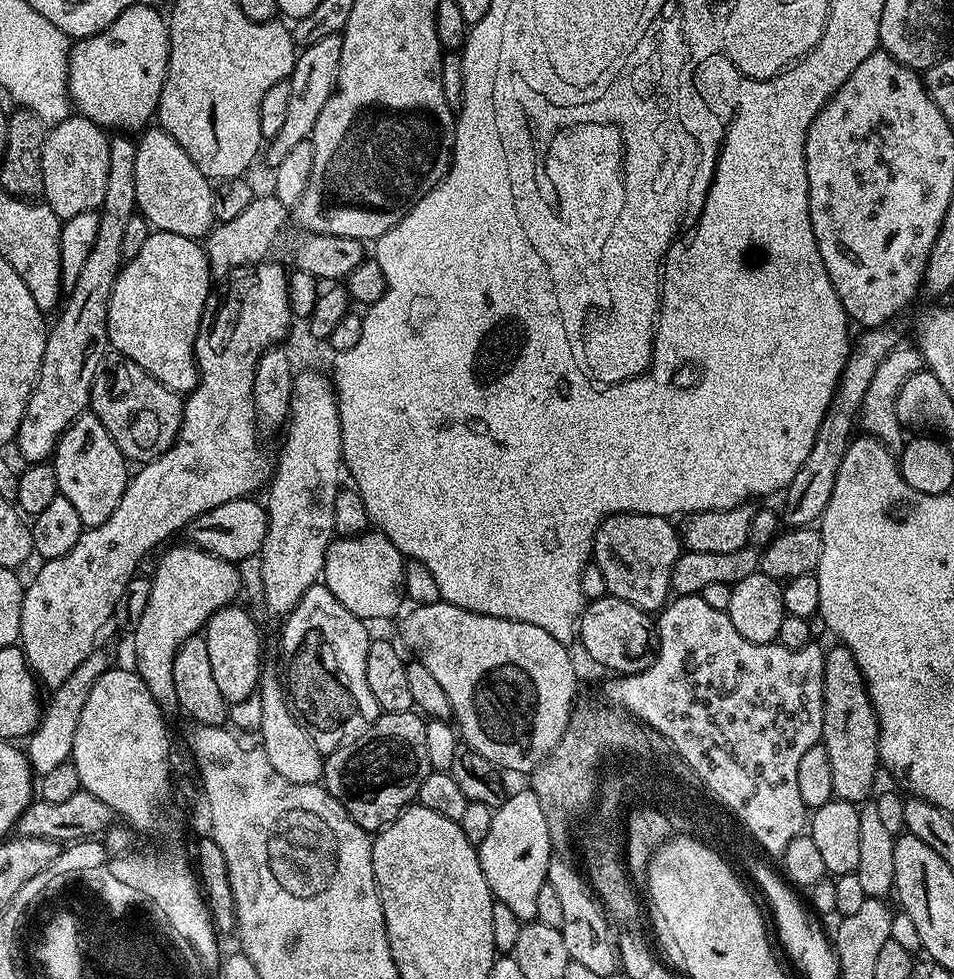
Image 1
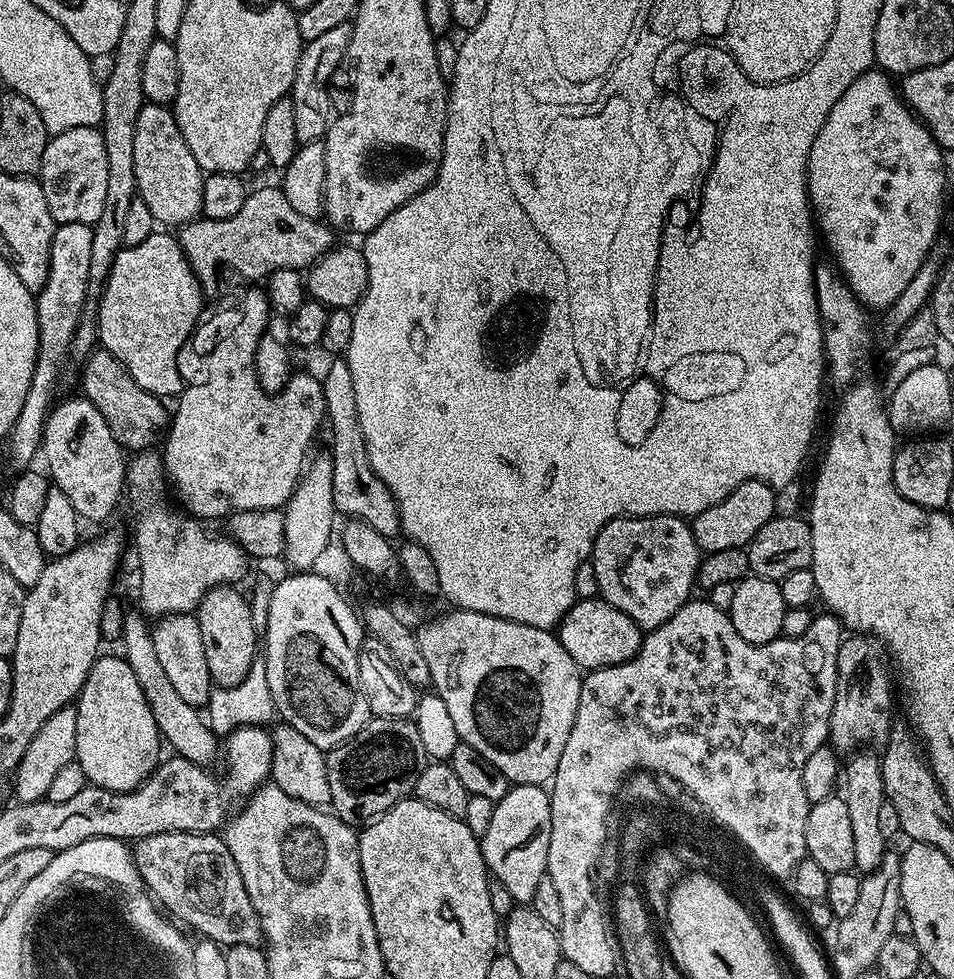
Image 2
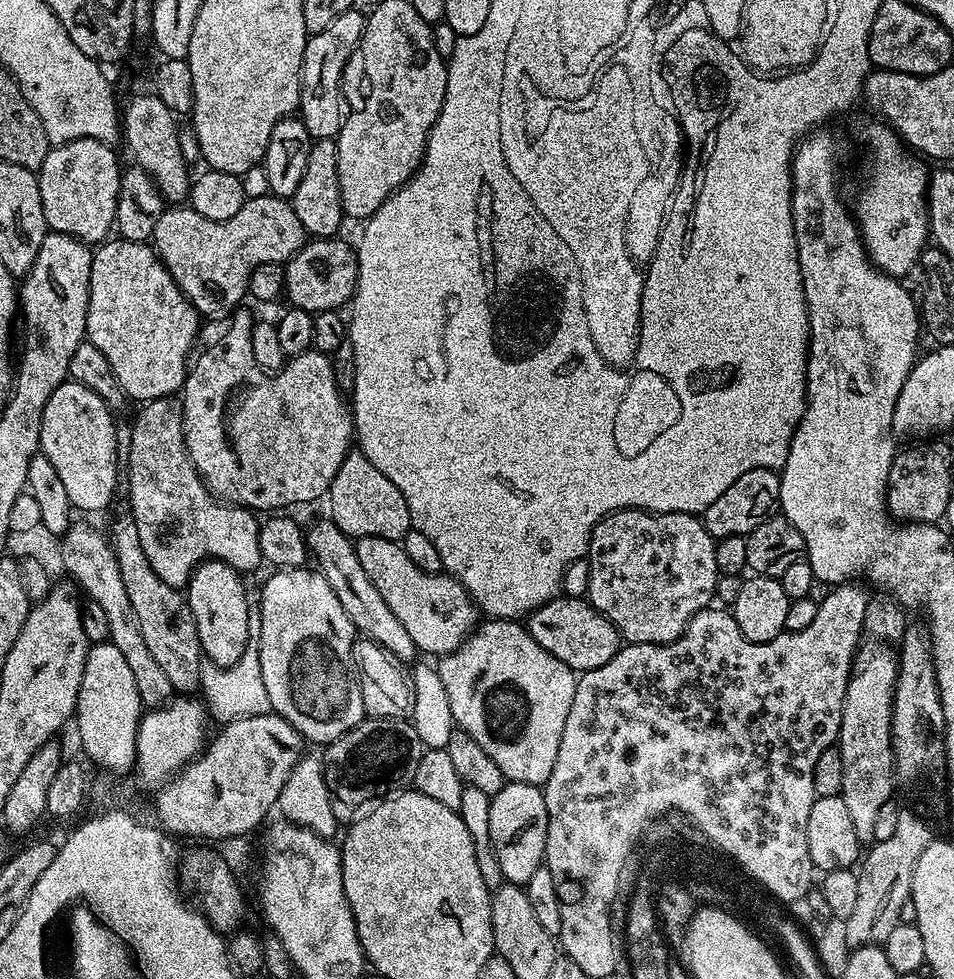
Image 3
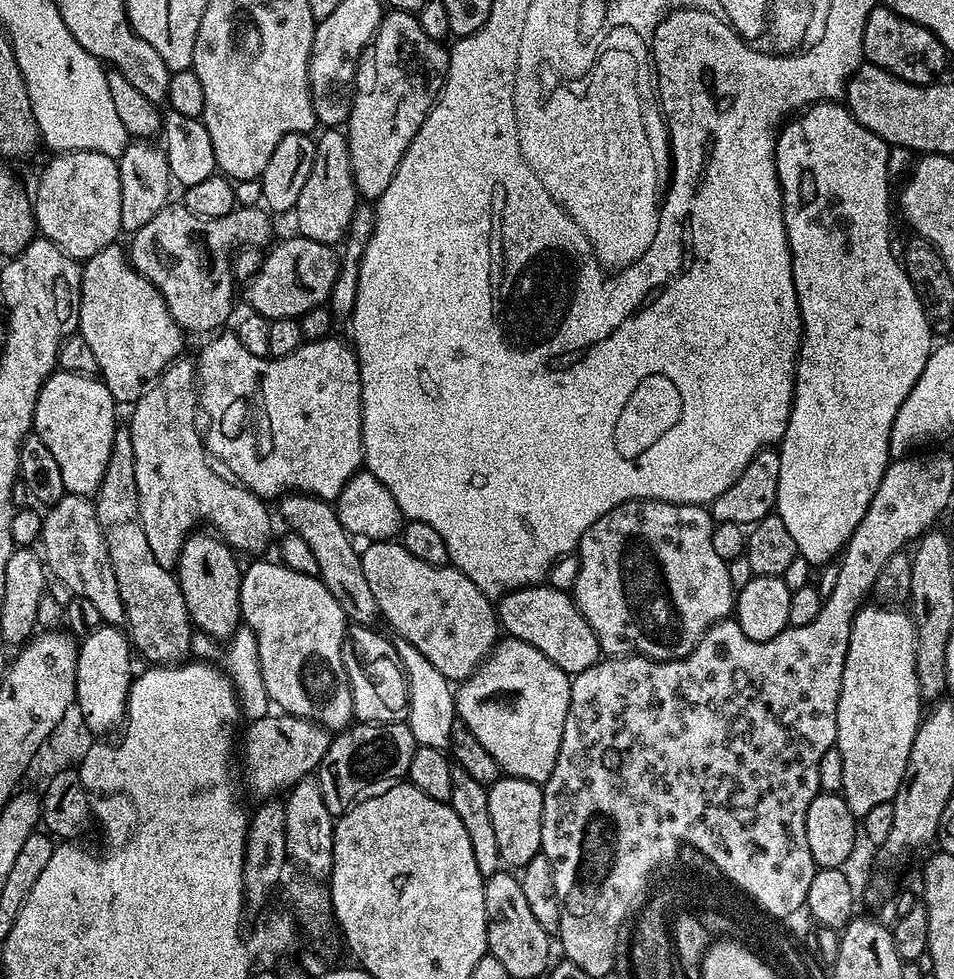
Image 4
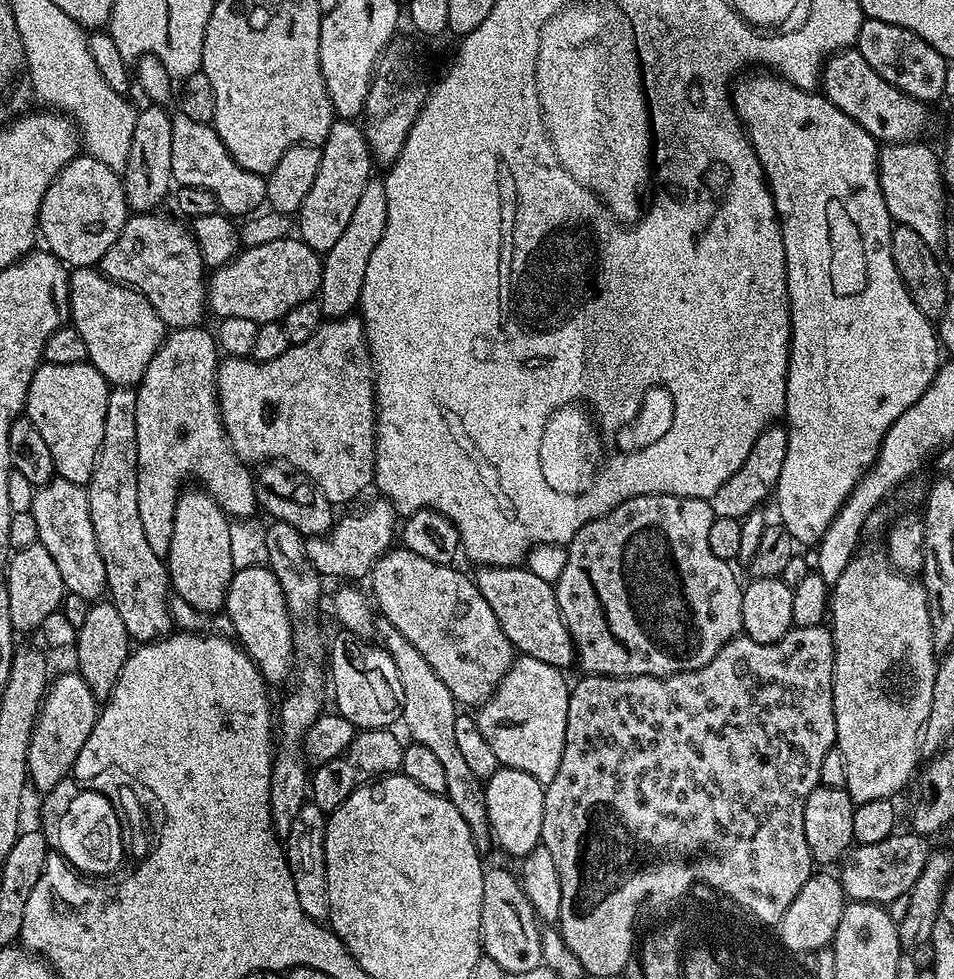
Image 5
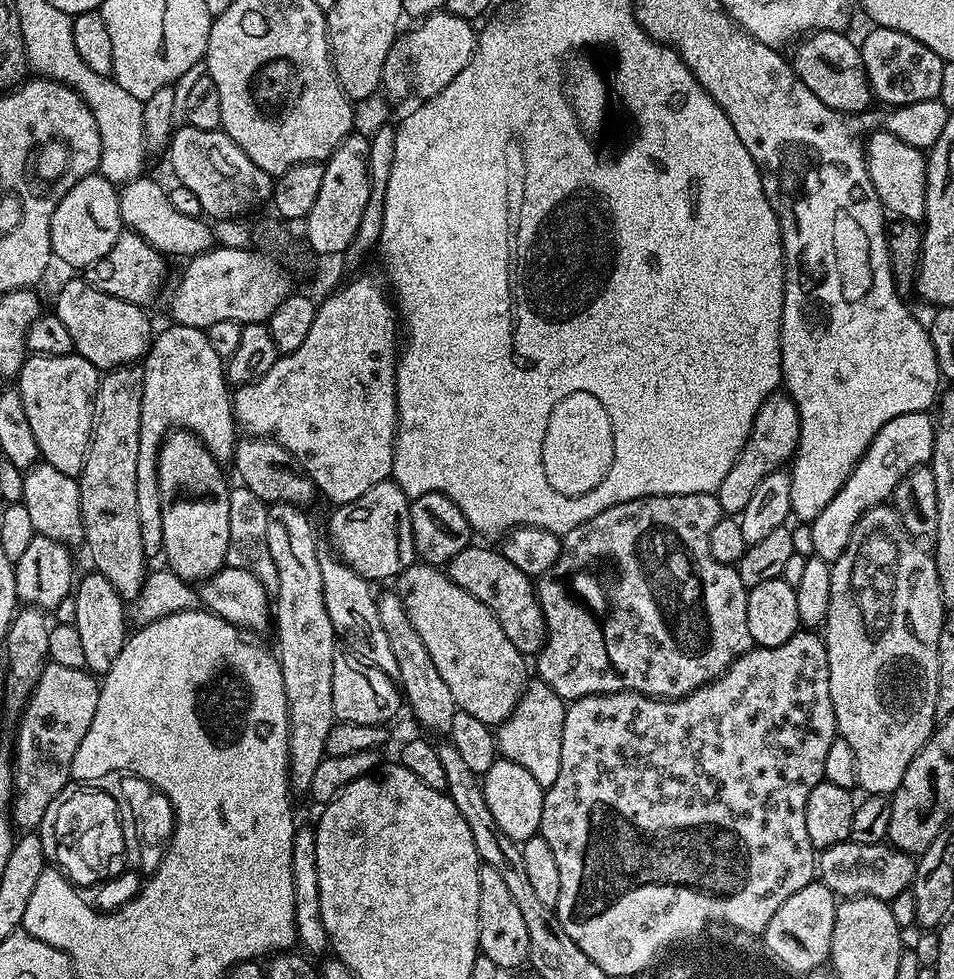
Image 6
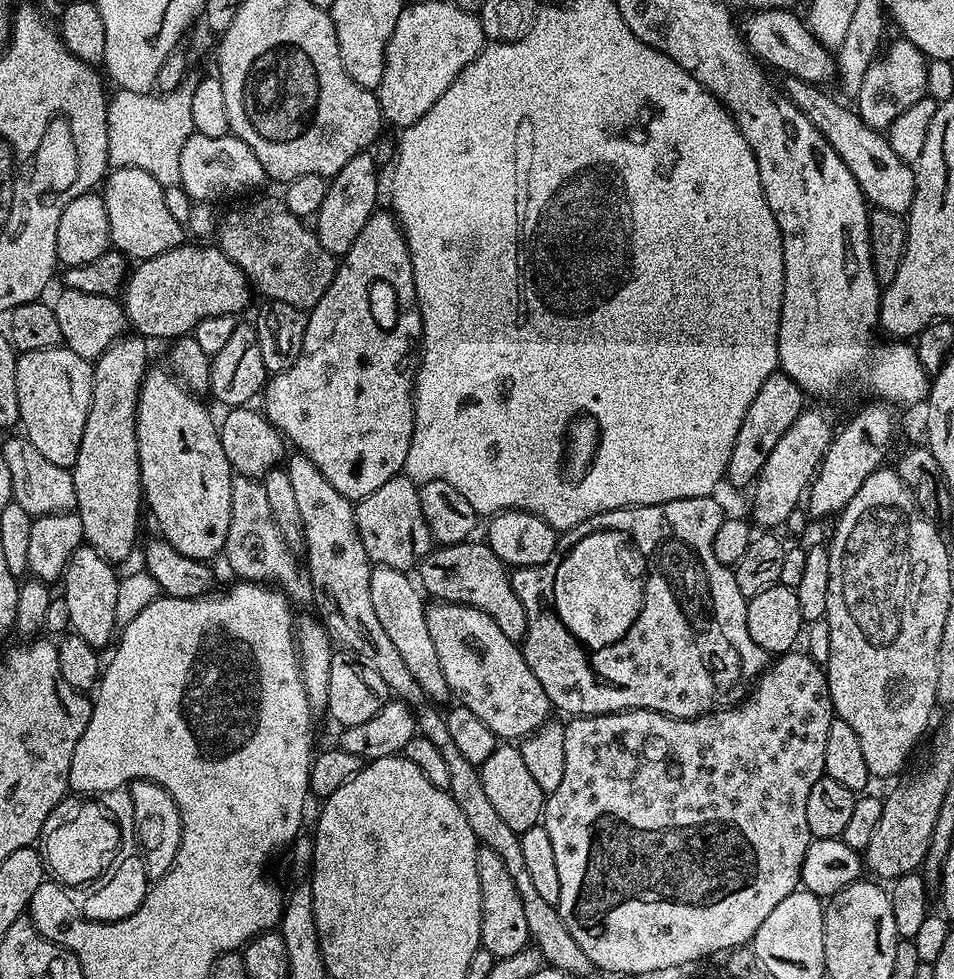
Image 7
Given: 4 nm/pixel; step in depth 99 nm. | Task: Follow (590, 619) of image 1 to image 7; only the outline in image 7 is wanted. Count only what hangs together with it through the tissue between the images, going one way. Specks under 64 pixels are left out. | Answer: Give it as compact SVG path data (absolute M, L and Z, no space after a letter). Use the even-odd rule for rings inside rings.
M487 542L472 543L445 544L429 552L418 564L419 587L437 601L446 604L465 604L490 614L490 618L498 622L506 638L517 642L523 641L526 634L526 610L522 610L518 594L514 594L509 569L498 558L498 554L490 550Z

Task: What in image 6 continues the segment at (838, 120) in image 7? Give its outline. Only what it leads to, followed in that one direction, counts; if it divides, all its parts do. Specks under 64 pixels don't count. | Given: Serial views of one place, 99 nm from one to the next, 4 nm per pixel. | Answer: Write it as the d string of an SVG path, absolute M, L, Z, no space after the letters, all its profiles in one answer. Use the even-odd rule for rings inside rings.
M877 130L864 144L864 161L874 182L874 190L881 204L893 217L923 221L926 206L926 170L928 161L925 153L914 146L906 146L902 138Z

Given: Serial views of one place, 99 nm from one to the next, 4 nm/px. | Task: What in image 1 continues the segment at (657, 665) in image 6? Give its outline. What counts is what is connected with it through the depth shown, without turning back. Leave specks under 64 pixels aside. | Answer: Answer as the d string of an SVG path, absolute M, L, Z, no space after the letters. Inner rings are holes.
M619 512L598 526L592 543L591 559L606 578L608 595L638 606L638 610L656 614L663 609L672 592L672 567L682 545L677 525L667 516L647 516L637 512Z

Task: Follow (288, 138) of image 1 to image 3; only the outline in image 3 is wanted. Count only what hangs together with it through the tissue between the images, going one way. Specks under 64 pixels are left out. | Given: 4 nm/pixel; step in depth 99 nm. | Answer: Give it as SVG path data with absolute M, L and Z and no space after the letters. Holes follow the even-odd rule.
M353 10L341 14L337 20L322 34L314 34L308 37L304 61L300 71L300 106L298 119L306 126L313 141L331 140L338 133L344 124L346 109L340 101L340 83L344 80L344 67L348 59L353 59L354 53L360 47L360 39L364 33L364 22L366 16L362 11Z

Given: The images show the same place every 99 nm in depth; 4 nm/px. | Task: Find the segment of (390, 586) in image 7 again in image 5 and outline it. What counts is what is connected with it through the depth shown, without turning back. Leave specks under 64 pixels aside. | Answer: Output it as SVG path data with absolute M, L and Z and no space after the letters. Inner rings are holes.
M392 638L386 644L390 658L394 658L394 666L398 666L398 678L402 678L402 694L404 695L404 711L402 724L408 727L411 739L415 743L426 746L442 761L442 771L446 774L446 790L444 795L450 802L454 802L454 810L462 814L466 826L470 826L470 834L474 838L477 850L487 853L487 848L493 847L492 828L488 824L488 811L486 810L485 781L478 778L470 770L470 765L464 761L462 753L458 750L458 741L454 739L454 722L458 715L456 699L446 690L442 678L430 670L430 662L410 646L410 642L399 638Z

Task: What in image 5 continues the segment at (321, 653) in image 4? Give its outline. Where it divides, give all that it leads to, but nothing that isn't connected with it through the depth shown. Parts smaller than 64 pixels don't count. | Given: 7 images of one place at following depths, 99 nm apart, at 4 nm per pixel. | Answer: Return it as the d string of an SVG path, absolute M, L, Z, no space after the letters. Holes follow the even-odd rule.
M267 566L254 567L248 569L238 569L233 571L232 581L228 587L228 593L224 599L223 611L228 612L228 620L232 623L232 628L236 631L235 639L241 648L248 653L250 659L253 660L260 668L264 679L269 685L276 686L284 679L289 679L290 673L294 668L294 647L293 647L293 629L294 621L288 615L288 607L286 606L286 598L282 586L278 584L278 578L272 569Z

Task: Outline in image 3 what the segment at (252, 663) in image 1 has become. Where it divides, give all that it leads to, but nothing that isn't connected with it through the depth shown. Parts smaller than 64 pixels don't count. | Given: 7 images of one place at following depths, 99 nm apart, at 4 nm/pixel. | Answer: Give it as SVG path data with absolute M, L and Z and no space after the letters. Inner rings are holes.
M205 560L192 572L186 585L188 605L198 626L198 642L203 659L219 669L235 666L246 651L250 598L241 573L221 560Z

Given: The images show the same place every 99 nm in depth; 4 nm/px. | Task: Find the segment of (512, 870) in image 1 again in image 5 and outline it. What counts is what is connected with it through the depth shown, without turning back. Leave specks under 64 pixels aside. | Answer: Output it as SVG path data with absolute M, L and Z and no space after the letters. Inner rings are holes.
M505 768L496 769L496 773L484 785L488 824L492 828L495 847L509 852L515 858L523 858L534 850L542 841L542 814L544 813L545 785L539 784L530 774L522 770Z

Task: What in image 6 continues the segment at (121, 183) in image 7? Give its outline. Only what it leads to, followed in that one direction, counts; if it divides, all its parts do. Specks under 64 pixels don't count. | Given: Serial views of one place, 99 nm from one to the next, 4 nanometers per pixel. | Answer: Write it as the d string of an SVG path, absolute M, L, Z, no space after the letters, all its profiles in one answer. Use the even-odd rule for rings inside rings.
M141 178L132 180L119 189L120 213L124 228L138 233L150 246L154 246L165 257L184 256L191 258L208 252L215 245L213 227L203 217L181 214L168 197L169 189L156 180Z

